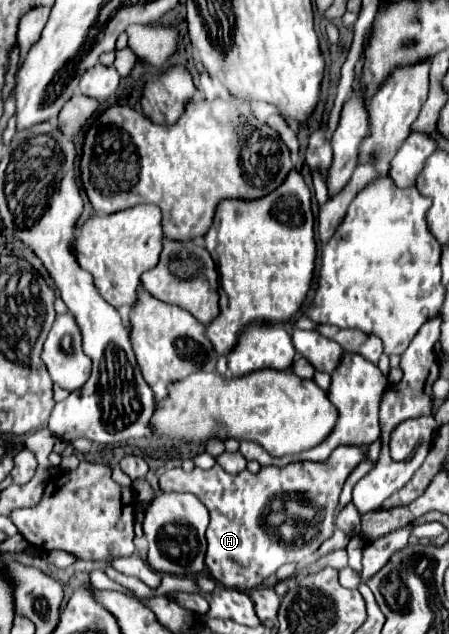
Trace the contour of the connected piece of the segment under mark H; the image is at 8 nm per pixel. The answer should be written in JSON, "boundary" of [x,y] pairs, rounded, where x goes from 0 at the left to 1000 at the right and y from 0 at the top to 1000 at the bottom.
{"boundary":[[[757,702],[739,711],[739,718],[722,727],[664,727],[641,737],[584,737],[575,749],[539,743],[530,749],[508,749],[490,733],[477,733],[463,743],[432,740],[410,746],[405,740],[374,740],[356,752],[361,774],[396,774],[396,778],[428,778],[437,781],[459,803],[468,806],[468,828],[459,838],[459,897],[468,901],[472,913],[481,913],[499,926],[557,932],[575,926],[592,910],[610,907],[624,891],[633,888],[668,888],[673,882],[699,875],[722,850],[731,850],[744,838],[744,803],[753,793],[753,781],[771,752],[815,727],[815,702]]]}

